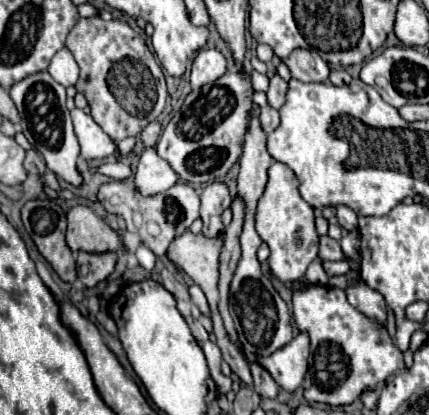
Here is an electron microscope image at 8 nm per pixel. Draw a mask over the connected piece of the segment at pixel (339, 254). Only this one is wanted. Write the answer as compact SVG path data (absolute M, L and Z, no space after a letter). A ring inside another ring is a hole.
M322 236L319 242L319 254L318 257L322 261L339 261L346 260L342 248L340 248L340 242L330 238L330 236Z

